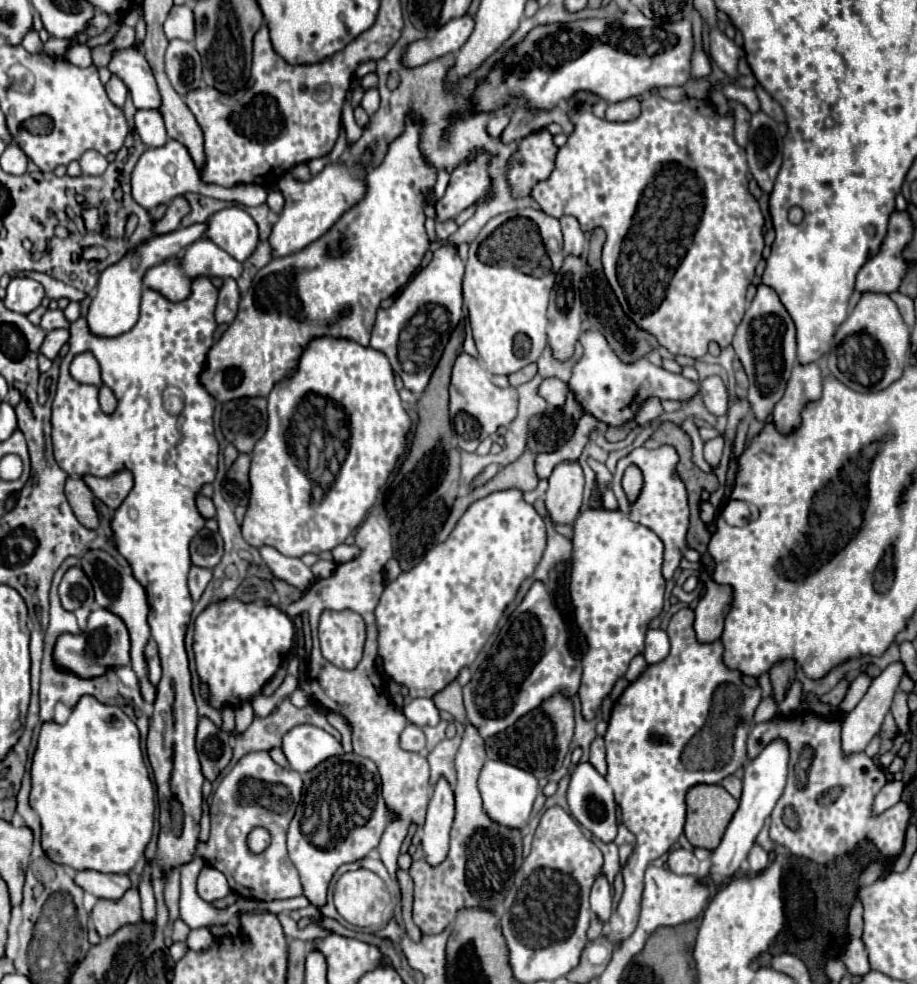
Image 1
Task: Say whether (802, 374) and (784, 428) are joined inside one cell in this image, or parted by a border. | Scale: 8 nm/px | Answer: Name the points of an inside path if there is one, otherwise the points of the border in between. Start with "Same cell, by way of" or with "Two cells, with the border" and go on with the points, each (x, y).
Same cell, by way of (797, 399)

